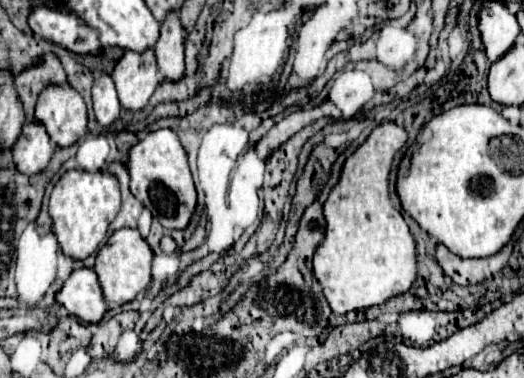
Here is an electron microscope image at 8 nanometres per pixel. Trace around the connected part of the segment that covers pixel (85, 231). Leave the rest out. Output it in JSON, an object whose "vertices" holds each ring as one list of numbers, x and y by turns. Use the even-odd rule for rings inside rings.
{"vertices":[[67,170,55,184,49,198,49,216,53,218,53,234,59,240,61,250,83,260,97,252,105,240,109,222,117,216,121,206,119,182,111,172,87,172,87,170]]}

